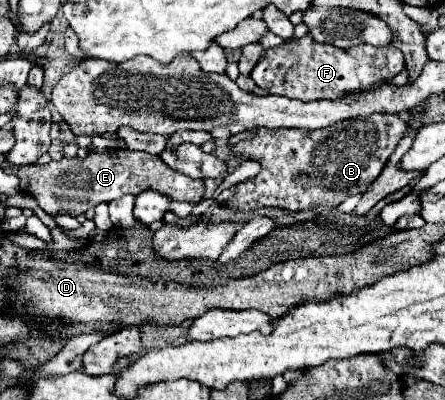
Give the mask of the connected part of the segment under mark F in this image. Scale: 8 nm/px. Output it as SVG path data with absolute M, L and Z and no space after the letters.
M304 35L302 39L288 39L280 47L268 49L266 57L254 67L252 79L270 95L284 95L300 101L336 101L344 93L376 89L372 85L392 81L402 69L404 55L396 47L360 45L352 49L336 49L332 45L316 43L312 37Z

